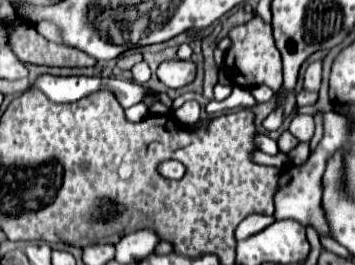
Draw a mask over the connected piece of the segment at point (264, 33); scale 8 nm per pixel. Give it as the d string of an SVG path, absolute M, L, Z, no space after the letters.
M253 17L249 23L231 29L229 35L233 39L233 45L225 53L224 63L227 66L227 77L235 85L241 85L241 87L251 89L255 85L267 85L273 91L279 91L283 85L283 67L281 67L281 55L271 35L271 25L263 23L261 17Z

